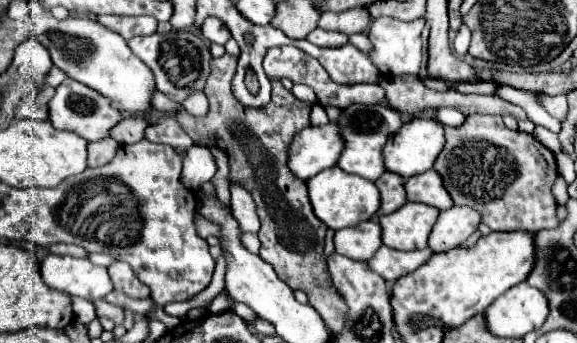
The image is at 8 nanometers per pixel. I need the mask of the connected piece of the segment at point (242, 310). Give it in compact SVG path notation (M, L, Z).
M233 302L233 306L231 306L231 312L235 312L237 316L241 316L245 322L253 322L253 318L255 318L255 312L247 306L247 304L241 304L241 302Z

